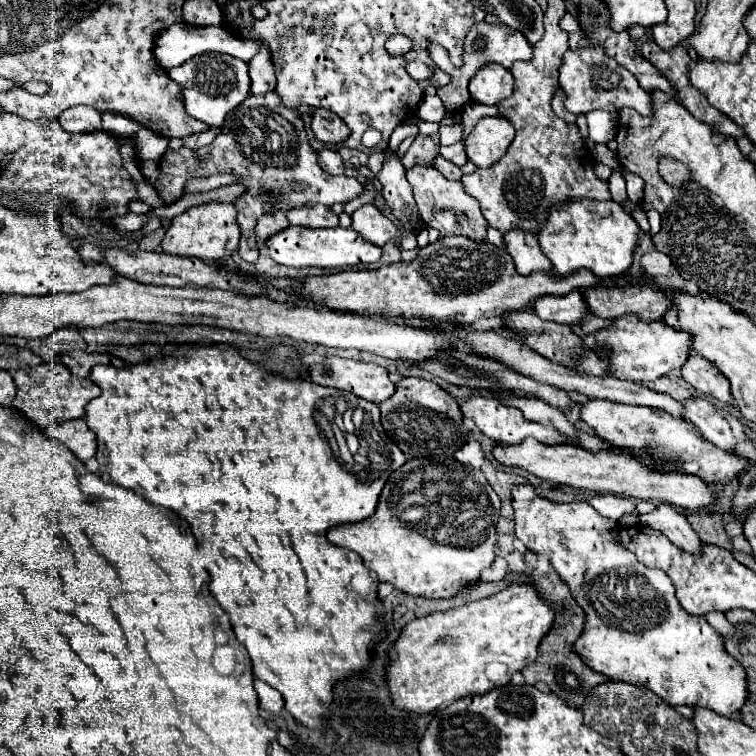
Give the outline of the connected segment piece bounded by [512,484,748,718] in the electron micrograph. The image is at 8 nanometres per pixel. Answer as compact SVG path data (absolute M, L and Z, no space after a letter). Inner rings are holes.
M532 484L512 486L512 506L516 520L516 538L538 556L548 556L552 568L570 586L574 600L586 612L586 626L582 636L574 642L584 662L610 680L628 684L642 684L672 706L702 706L720 716L730 718L748 698L748 684L744 680L744 666L728 658L722 636L706 622L704 616L692 616L680 608L674 596L674 586L660 568L648 568L632 556L618 540L618 522L598 514L586 502L556 504L536 494Z

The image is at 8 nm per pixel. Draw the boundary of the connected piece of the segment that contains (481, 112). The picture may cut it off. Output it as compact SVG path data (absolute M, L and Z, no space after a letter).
M472 102L472 104L466 104L462 108L462 122L466 124L464 126L464 138L468 136L470 128L476 124L476 120L480 120L482 116L494 116L498 114L498 108L496 106L484 106L484 104L478 104L478 102Z

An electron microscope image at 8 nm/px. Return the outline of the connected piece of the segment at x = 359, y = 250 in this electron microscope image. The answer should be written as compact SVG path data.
M288 226L284 232L278 232L272 236L268 242L270 248L270 258L278 264L292 266L292 268L306 268L306 266L316 266L316 268L346 268L346 266L358 266L358 264L374 264L380 262L382 258L382 248L370 244L364 240L358 232L352 228L294 228Z

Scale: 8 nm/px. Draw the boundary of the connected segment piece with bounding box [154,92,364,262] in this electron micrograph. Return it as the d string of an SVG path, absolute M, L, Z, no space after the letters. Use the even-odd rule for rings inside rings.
M266 92L260 96L250 94L226 116L224 128L216 134L212 144L198 150L184 146L178 150L168 150L160 160L160 178L154 186L164 204L172 204L180 198L184 184L190 178L228 172L234 172L234 176L244 176L240 184L246 188L246 192L234 202L234 206L242 232L238 254L246 262L258 260L254 226L260 216L278 210L288 212L290 208L300 208L306 204L344 204L364 192L364 184L356 178L330 176L318 166L318 154L306 140L306 130L300 116L286 108L276 92Z

